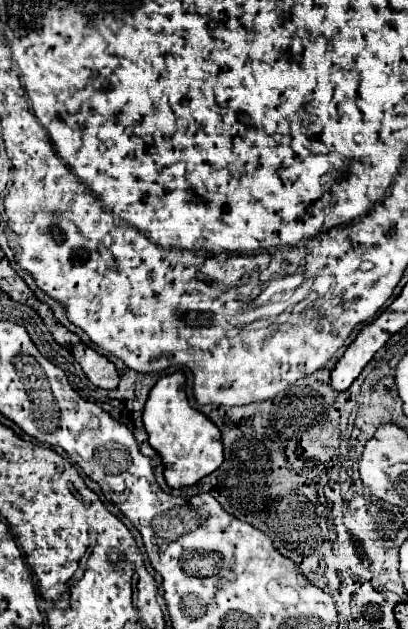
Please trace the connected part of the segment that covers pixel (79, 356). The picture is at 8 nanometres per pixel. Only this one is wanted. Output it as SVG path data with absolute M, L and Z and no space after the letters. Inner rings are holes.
M42 315L42 319L44 319L46 327L52 331L54 339L70 349L70 353L80 363L86 377L96 387L100 387L100 389L116 389L118 387L120 377L118 377L118 371L116 371L114 363L108 363L108 359L104 355L100 355L98 351L84 345L74 333L70 333L64 327L56 325L56 319L52 315Z

